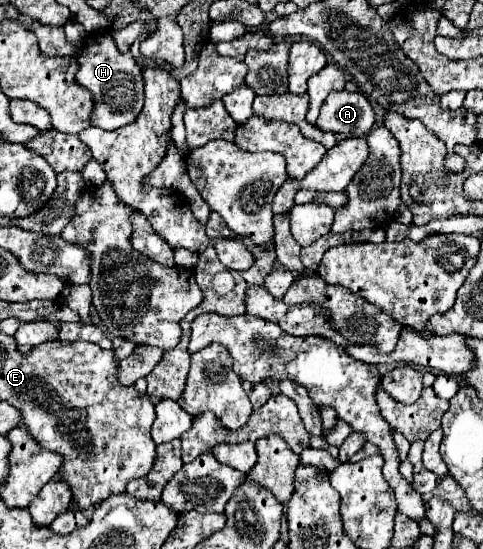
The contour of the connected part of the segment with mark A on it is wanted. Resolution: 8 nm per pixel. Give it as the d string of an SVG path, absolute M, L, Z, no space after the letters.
M332 91L320 109L316 127L344 137L366 137L374 127L374 111L362 93Z

